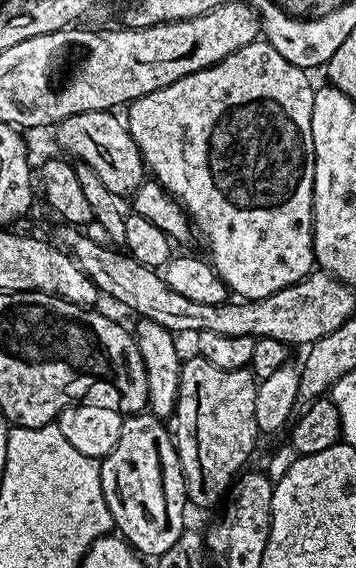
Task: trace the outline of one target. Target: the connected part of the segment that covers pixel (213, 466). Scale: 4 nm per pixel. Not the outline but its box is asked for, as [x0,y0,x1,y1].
[174,355,257,509]

